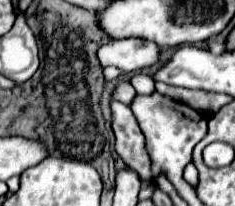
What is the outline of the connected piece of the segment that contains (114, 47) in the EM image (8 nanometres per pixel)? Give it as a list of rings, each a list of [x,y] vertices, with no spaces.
[[[128,37],[128,39],[112,39],[98,47],[96,51],[102,67],[114,65],[124,73],[140,71],[142,67],[150,67],[158,63],[158,47],[152,41]]]

